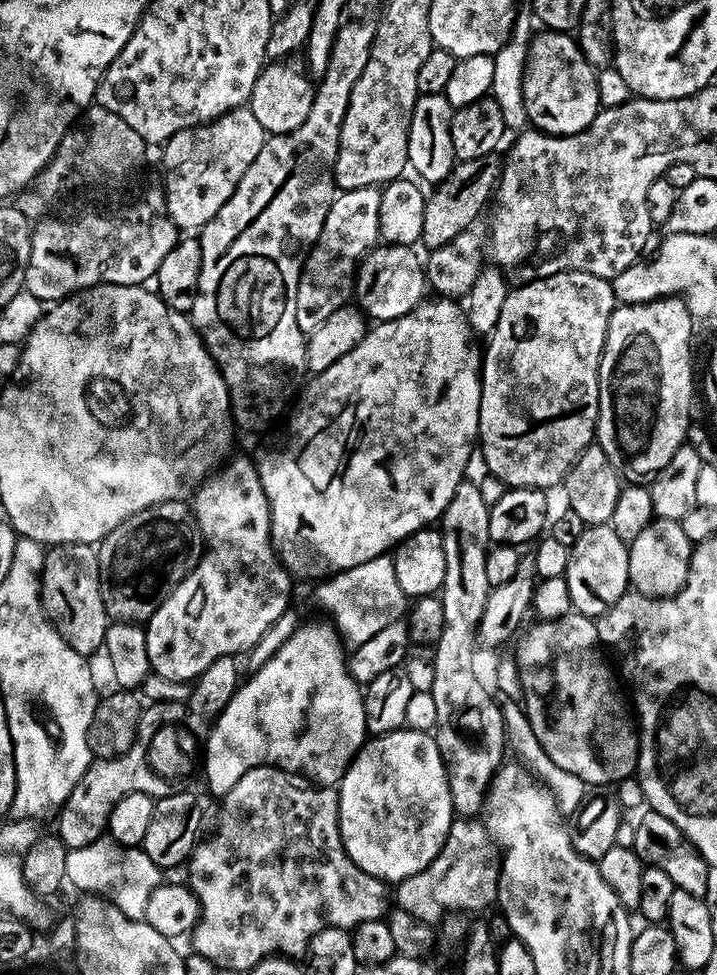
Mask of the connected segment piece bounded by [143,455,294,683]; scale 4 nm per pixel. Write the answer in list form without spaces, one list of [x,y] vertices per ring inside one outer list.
[[[233,455],[223,467],[213,472],[191,497],[192,510],[196,514],[196,521],[202,530],[202,538],[204,539],[204,553],[196,570],[186,578],[182,578],[182,582],[178,582],[178,586],[174,586],[174,590],[164,599],[162,606],[158,606],[158,610],[154,610],[152,617],[143,625],[146,634],[146,654],[150,658],[152,672],[162,678],[173,679],[174,682],[195,682],[201,674],[206,670],[210,670],[210,666],[214,666],[214,662],[218,662],[218,658],[223,656],[236,658],[239,657],[239,652],[250,651],[271,630],[272,624],[278,623],[283,618],[284,611],[288,608],[288,599],[292,596],[294,577],[286,571],[283,562],[278,558],[278,554],[272,545],[270,506],[266,502],[266,490],[262,490],[262,478],[258,478],[255,459],[248,457],[247,460],[244,456],[235,456]]]

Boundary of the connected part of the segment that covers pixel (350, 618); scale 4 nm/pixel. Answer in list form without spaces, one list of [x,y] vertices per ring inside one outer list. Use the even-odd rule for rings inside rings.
[[[388,554],[370,558],[370,562],[362,562],[362,566],[350,566],[350,570],[336,572],[319,581],[315,588],[317,602],[328,611],[327,619],[352,646],[374,638],[378,630],[383,630],[386,626],[390,626],[390,622],[401,619],[410,604],[402,586],[398,586],[398,577],[394,574],[394,562]]]

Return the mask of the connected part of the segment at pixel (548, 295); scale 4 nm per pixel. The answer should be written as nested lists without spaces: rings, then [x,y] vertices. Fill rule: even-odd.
[[[559,272],[546,278],[538,278],[529,284],[517,284],[509,291],[506,302],[502,302],[502,314],[498,314],[498,326],[487,337],[482,348],[480,365],[480,435],[478,452],[484,455],[487,475],[497,476],[508,488],[539,488],[549,490],[563,485],[565,476],[574,466],[574,462],[594,443],[596,439],[596,423],[598,422],[598,366],[602,358],[602,350],[608,333],[608,319],[618,306],[612,281],[603,280],[594,274],[585,272]]]

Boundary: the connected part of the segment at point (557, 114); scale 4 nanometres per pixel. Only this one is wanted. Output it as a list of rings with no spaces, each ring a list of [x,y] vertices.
[[[551,30],[537,31],[529,46],[522,82],[522,98],[529,125],[535,131],[551,136],[569,136],[586,130],[601,109],[596,73],[597,69],[586,62],[582,50],[576,45],[575,35]]]

